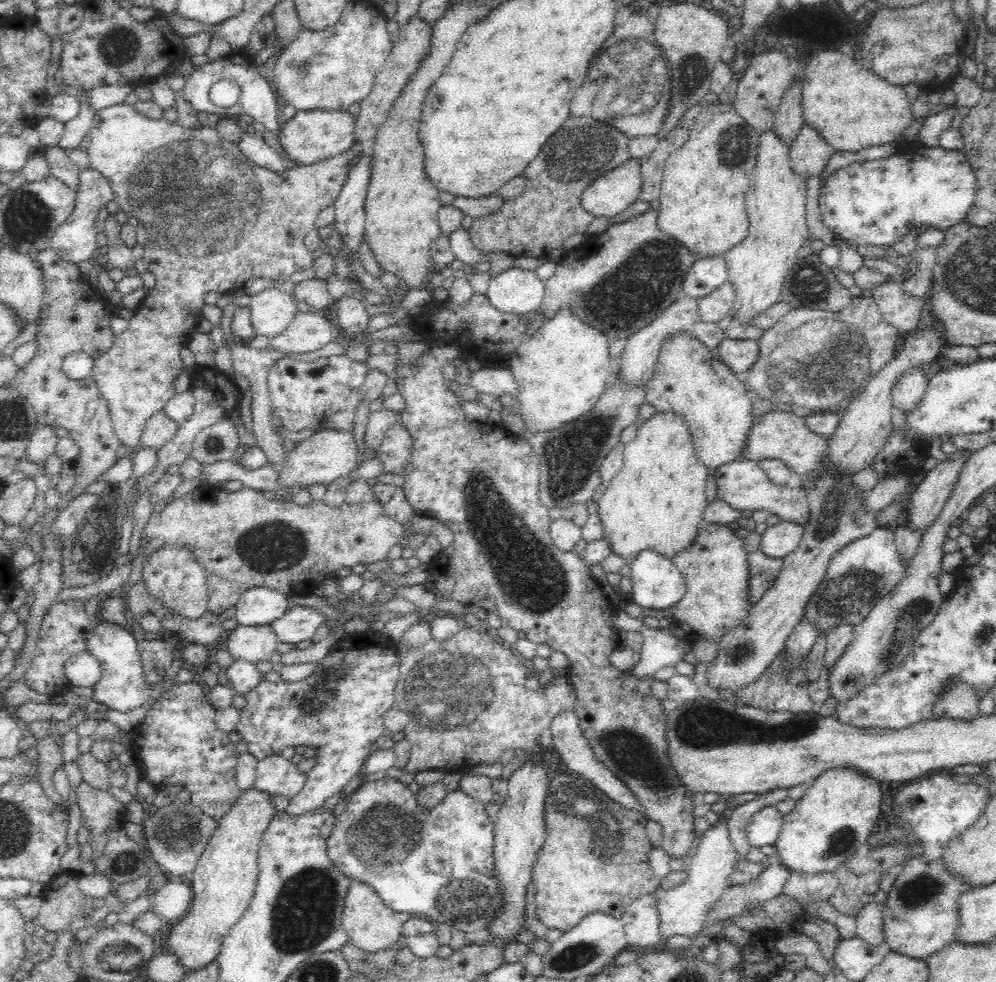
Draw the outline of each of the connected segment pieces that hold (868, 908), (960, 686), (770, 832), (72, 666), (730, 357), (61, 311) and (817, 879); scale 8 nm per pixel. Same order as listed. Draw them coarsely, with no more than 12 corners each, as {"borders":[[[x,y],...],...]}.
{"borders":[[[873,901],[855,917],[856,934],[884,948],[884,903]],[[954,679],[932,707],[932,714],[971,721],[978,695]],[[765,806],[746,822],[752,847],[773,845],[783,814]],[[83,651],[65,664],[68,689],[92,690],[102,667]],[[727,336],[713,346],[735,375],[758,358],[754,339]],[[54,249],[44,273],[38,350],[9,386],[38,425],[80,447],[62,512],[115,464],[121,445],[92,376],[114,342],[118,307]],[[836,872],[791,873],[781,894],[805,911],[809,902],[828,900],[838,884]]]}

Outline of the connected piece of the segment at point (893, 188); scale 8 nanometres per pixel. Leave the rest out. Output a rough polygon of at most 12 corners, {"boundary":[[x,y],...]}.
{"boundary":[[914,140],[819,188],[853,246],[964,221],[976,194],[960,149]]}

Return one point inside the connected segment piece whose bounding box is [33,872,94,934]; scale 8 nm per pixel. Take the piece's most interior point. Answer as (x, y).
(61, 898)

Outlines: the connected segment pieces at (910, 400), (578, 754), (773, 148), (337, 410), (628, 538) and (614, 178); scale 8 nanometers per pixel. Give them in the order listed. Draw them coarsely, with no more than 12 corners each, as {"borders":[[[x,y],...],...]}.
{"borders":[[[928,370],[902,376],[893,406],[912,411],[927,390]],[[575,709],[550,730],[563,765],[628,810],[643,810],[632,791],[594,754]],[[774,128],[746,192],[748,238],[723,254],[733,324],[782,300],[808,239],[807,180]],[[348,355],[279,358],[282,429],[353,431],[370,368]],[[656,412],[596,500],[630,562],[695,541],[708,469],[684,417]],[[638,158],[596,178],[581,194],[595,217],[612,218],[640,196]]]}

